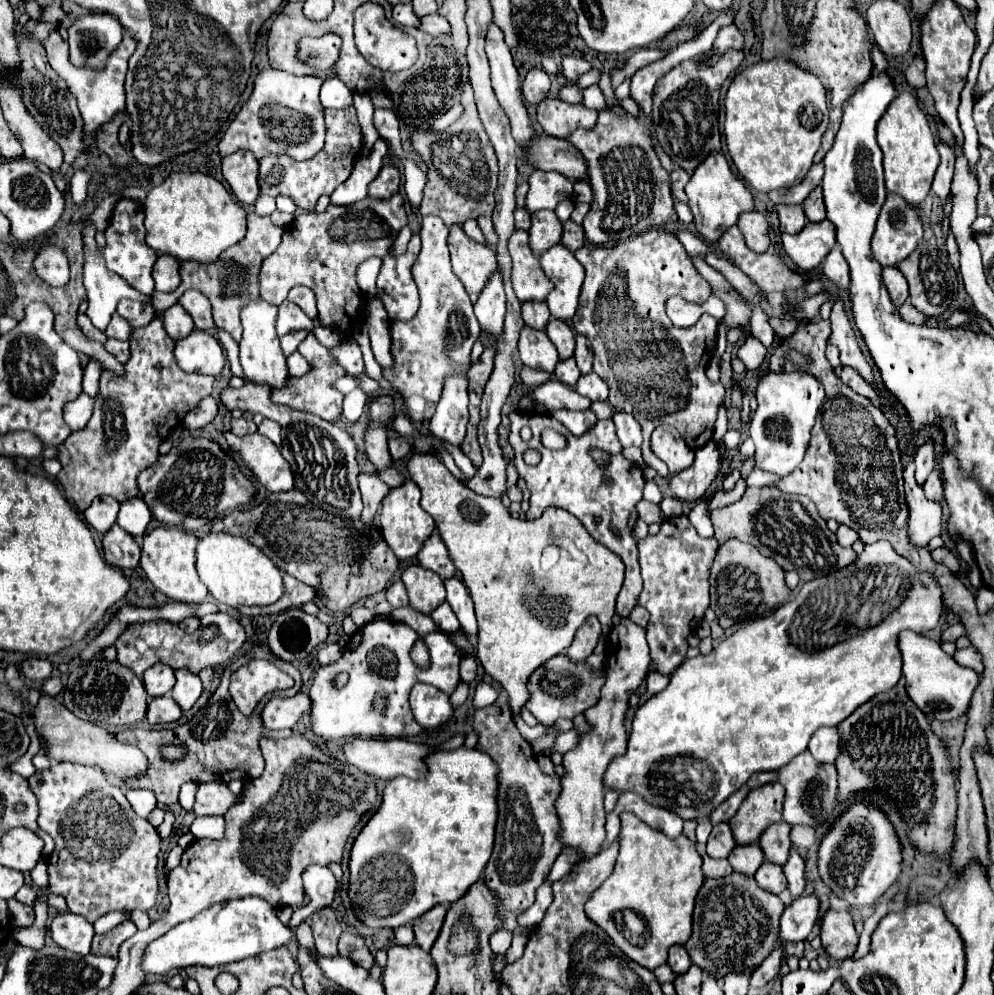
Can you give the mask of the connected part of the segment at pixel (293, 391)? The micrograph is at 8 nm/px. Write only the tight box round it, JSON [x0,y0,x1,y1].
[270,334,346,422]

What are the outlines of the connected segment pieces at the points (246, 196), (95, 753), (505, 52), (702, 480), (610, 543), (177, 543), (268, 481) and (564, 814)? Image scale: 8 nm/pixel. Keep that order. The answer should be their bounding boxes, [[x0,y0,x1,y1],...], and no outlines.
[[222,152,260,206],[24,696,146,788],[486,22,534,148],[670,440,722,502],[508,410,644,616],[140,528,208,604],[226,432,294,492],[556,618,650,860]]

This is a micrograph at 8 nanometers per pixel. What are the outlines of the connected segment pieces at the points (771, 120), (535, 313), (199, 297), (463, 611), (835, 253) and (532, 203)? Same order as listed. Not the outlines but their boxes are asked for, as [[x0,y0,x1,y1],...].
[[726,60,828,192],[522,302,550,330],[178,290,214,330],[446,578,478,636],[822,246,850,290],[526,170,572,212]]

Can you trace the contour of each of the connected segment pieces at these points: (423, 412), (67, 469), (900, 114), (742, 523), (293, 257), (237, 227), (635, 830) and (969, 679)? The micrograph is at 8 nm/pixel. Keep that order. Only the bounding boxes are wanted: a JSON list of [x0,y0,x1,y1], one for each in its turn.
[[384,216,480,422],[58,316,214,512],[876,92,940,204],[712,488,856,582],[260,194,406,332],[144,172,246,292],[586,812,704,970],[900,630,978,716]]

